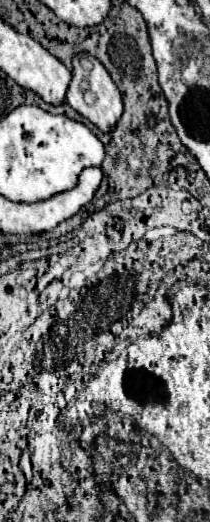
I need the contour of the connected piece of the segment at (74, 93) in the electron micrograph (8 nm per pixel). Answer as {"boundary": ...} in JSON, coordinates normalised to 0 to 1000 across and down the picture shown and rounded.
{"boundary":[[[386,103],[348,111],[348,153],[319,172],[319,199],[348,211],[367,211],[386,222],[405,222],[433,238],[452,238],[481,253],[529,253],[586,218],[576,180],[557,165],[519,149],[500,126],[481,126],[481,119],[462,119],[462,111],[424,103]]]}

